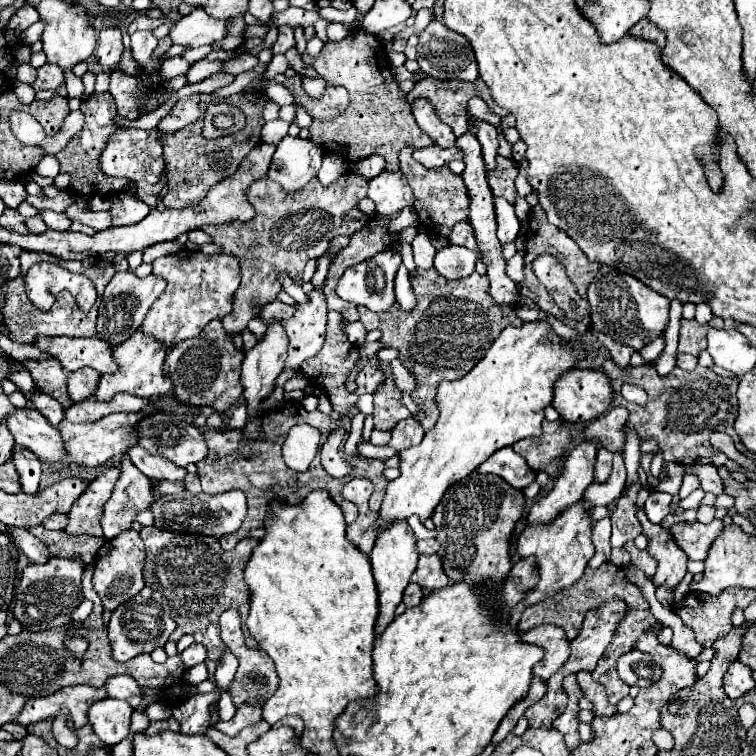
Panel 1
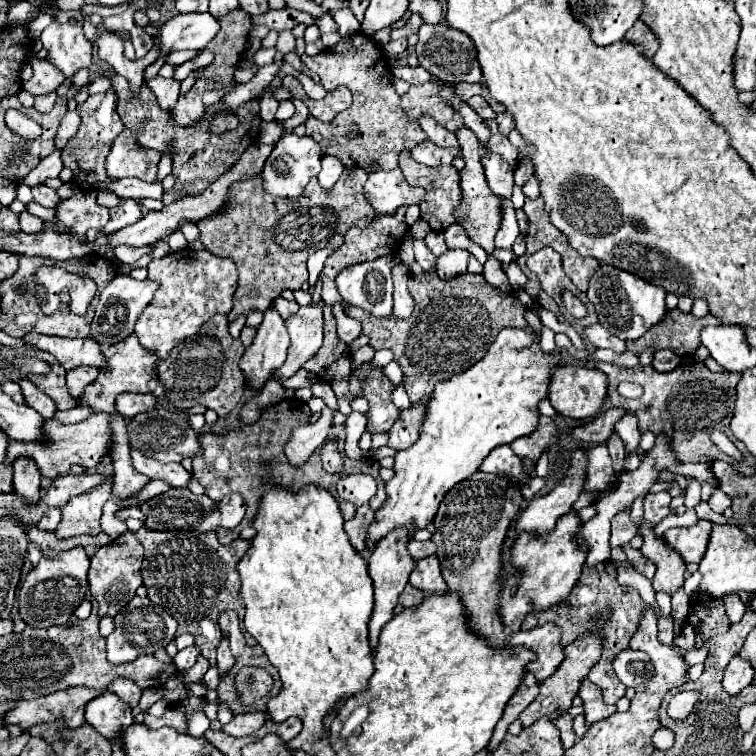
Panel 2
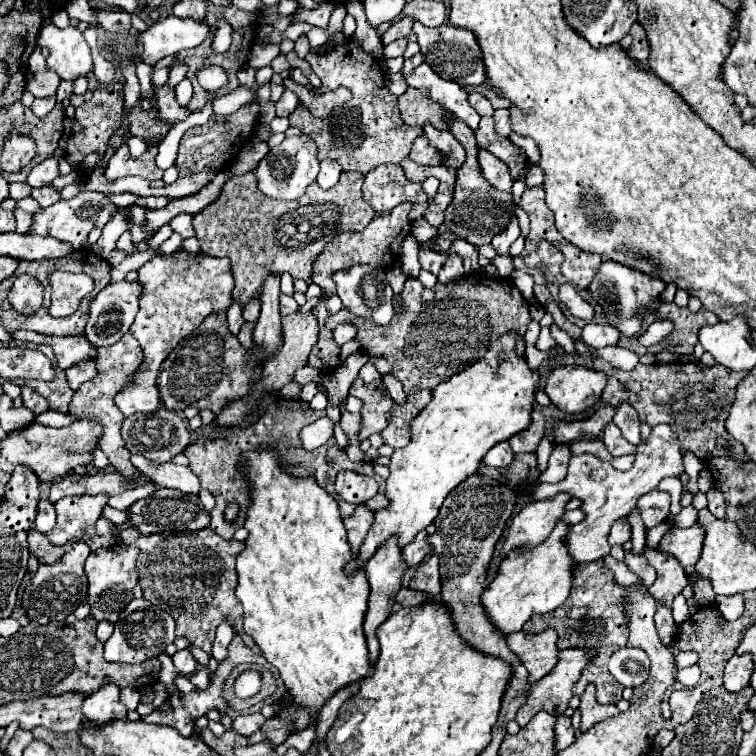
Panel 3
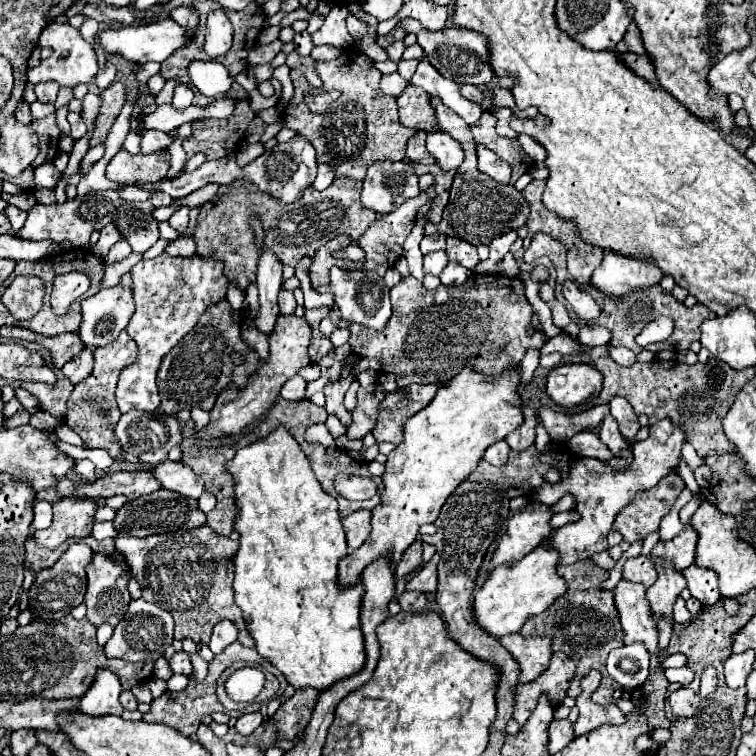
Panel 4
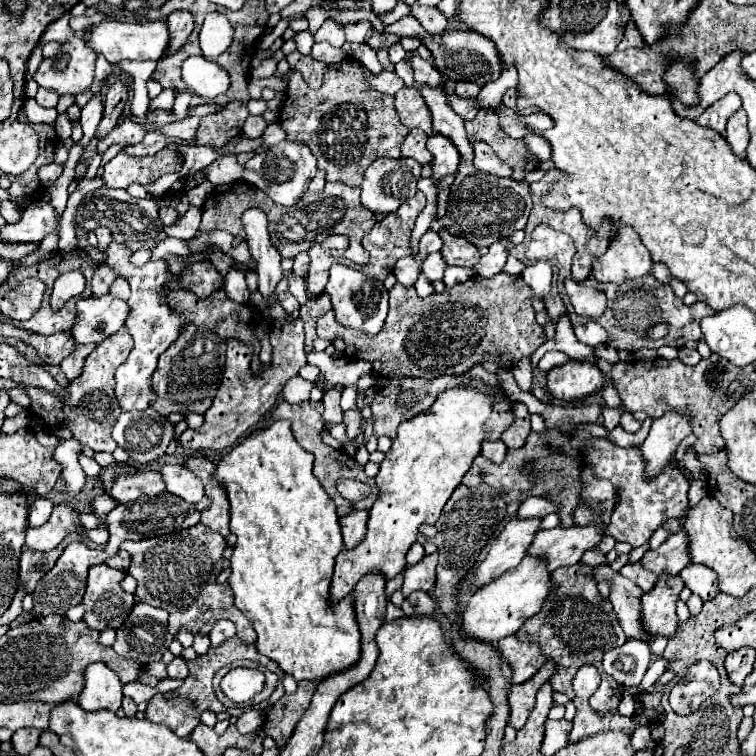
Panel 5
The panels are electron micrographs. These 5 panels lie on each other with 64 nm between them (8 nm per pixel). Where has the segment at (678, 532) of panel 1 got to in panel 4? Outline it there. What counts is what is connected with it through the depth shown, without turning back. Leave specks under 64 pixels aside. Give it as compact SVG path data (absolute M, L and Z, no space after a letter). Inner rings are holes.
M684 528L676 538L668 542L658 542L648 558L652 562L656 562L658 558L666 558L676 566L676 570L684 570L686 566L694 564L696 556L694 550L696 550L696 532L692 528Z

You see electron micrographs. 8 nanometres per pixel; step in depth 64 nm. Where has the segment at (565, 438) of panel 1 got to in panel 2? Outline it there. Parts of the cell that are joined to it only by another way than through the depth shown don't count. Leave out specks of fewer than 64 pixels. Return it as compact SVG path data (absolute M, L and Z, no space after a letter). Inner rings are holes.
M540 416L538 428L524 436L524 438L516 438L510 448L518 454L518 456L526 456L530 460L538 460L538 456L548 450L552 444L556 442L556 426L552 422L552 418L548 416Z

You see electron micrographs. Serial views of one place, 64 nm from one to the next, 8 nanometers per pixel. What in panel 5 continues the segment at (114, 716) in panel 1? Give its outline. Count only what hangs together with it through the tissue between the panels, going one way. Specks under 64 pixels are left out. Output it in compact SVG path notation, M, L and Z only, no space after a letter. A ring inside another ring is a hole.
M92 662L84 668L84 690L78 696L78 704L88 710L108 708L116 712L122 702L122 684L114 670L104 666L102 662Z

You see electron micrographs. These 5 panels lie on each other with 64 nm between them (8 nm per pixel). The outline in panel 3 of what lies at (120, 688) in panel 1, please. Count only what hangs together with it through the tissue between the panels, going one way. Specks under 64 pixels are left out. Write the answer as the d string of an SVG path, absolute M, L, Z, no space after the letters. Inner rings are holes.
M122 688L120 690L120 702L128 708L128 710L136 710L136 706L140 704L140 694L134 688Z

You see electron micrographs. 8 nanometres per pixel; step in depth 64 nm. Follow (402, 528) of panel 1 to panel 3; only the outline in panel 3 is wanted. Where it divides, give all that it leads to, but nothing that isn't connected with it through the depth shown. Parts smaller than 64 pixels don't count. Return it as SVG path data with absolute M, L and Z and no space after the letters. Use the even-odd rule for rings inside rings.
M390 538L384 546L380 546L376 550L376 554L366 562L364 572L370 584L370 596L368 596L368 610L364 616L364 634L368 634L368 650L370 650L370 666L376 664L378 660L378 638L376 638L376 628L390 616L392 612L392 604L396 600L396 594L400 590L402 584L402 574L404 574L406 566L402 562L402 550L396 542L396 538Z

